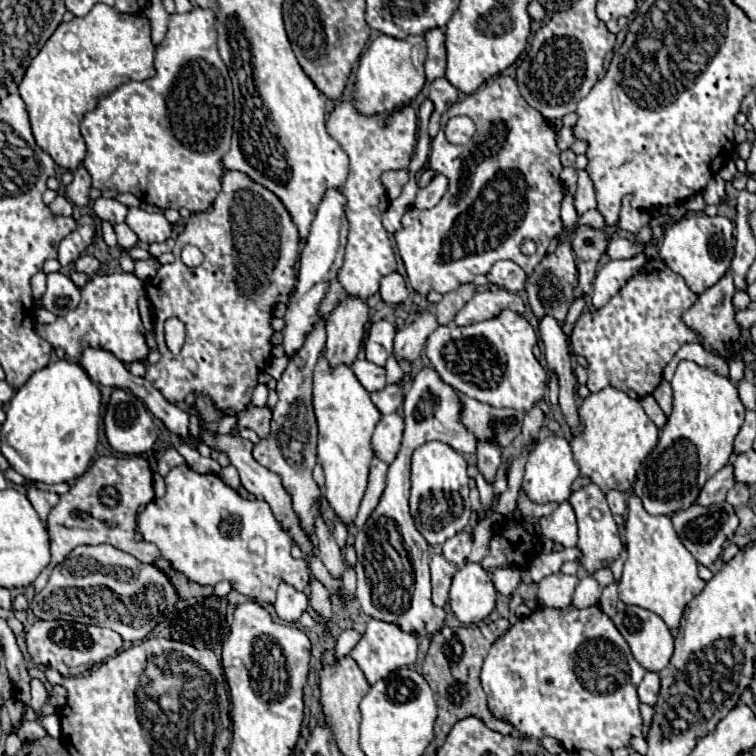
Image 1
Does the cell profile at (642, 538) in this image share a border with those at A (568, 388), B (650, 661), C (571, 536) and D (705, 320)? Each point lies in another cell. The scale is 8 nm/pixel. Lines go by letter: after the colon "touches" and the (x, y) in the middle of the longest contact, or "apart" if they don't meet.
A: apart
B: touches (651, 612)
C: apart
D: apart

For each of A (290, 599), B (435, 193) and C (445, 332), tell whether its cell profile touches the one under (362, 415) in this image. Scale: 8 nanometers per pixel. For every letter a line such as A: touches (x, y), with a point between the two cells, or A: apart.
A: apart
B: apart
C: apart

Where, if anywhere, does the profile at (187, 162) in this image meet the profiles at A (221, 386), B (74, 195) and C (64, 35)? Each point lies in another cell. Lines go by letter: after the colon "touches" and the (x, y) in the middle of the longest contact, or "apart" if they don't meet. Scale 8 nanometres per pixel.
A: touches (215, 197)
B: touches (88, 173)
C: touches (110, 92)

